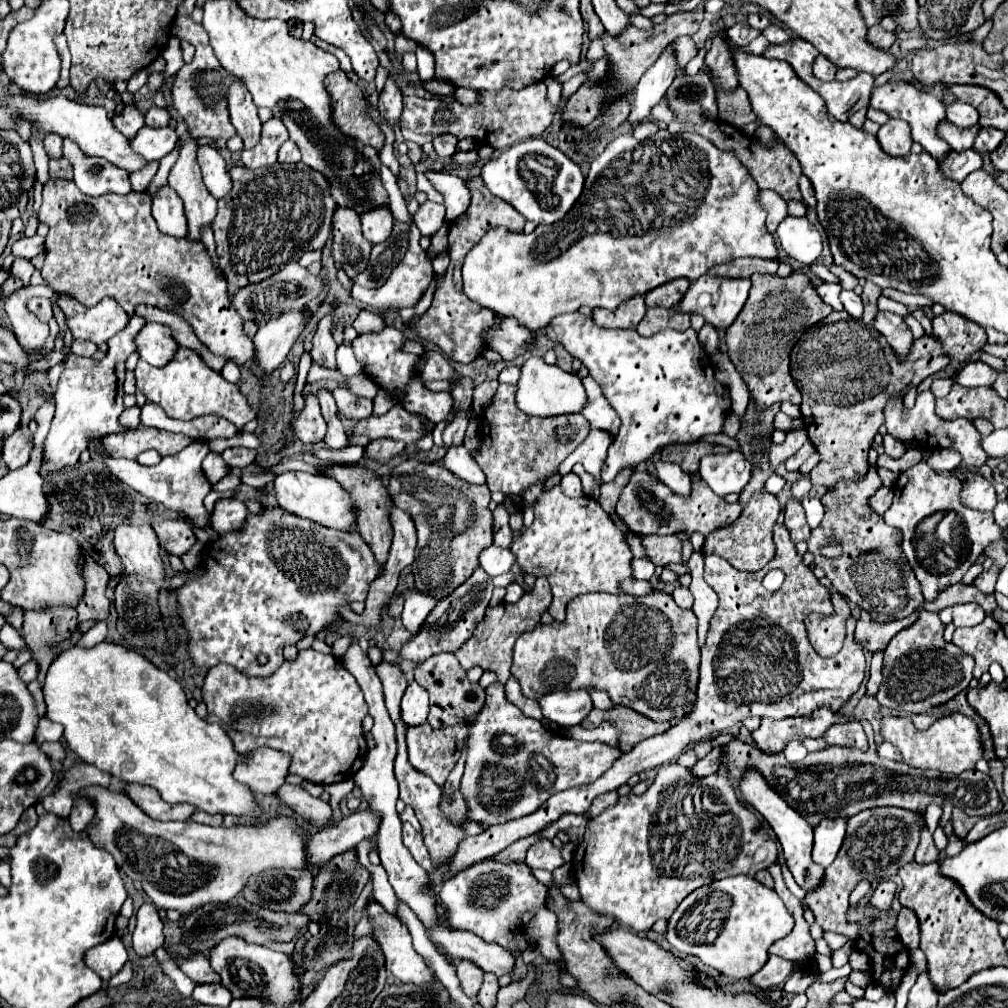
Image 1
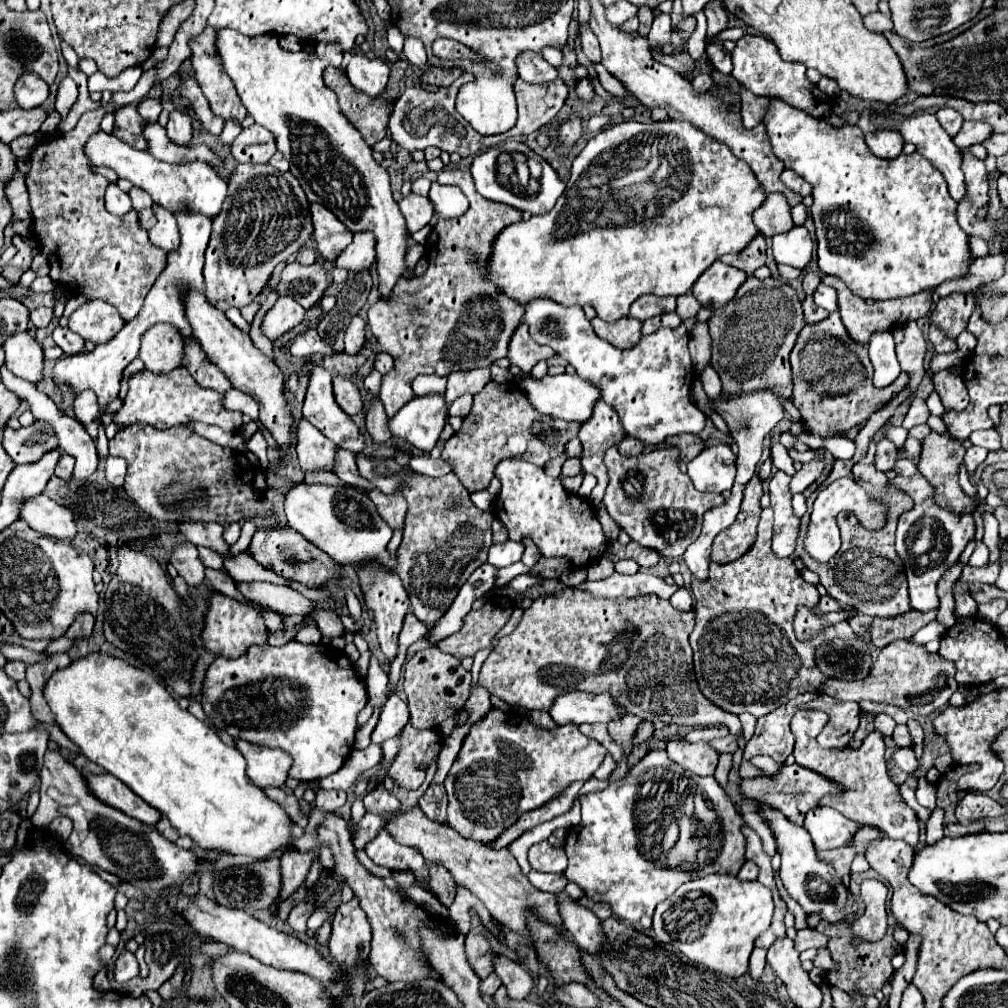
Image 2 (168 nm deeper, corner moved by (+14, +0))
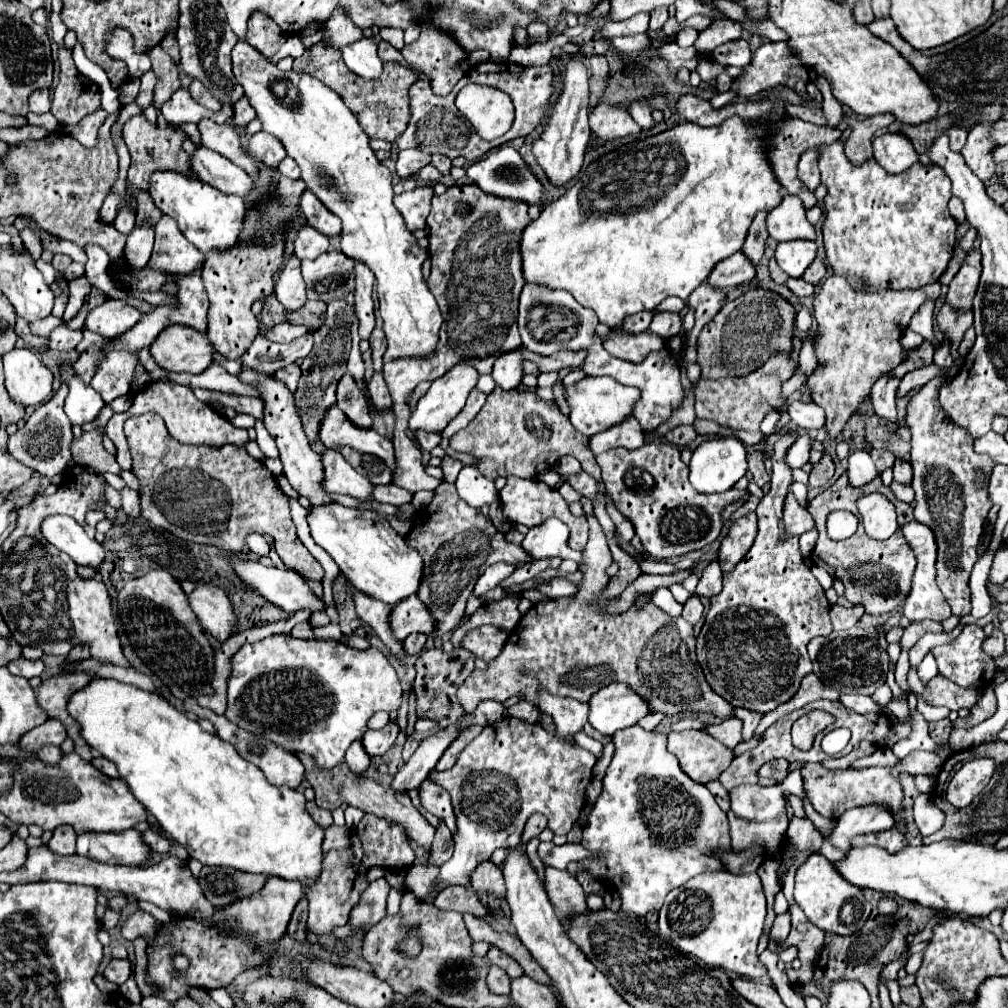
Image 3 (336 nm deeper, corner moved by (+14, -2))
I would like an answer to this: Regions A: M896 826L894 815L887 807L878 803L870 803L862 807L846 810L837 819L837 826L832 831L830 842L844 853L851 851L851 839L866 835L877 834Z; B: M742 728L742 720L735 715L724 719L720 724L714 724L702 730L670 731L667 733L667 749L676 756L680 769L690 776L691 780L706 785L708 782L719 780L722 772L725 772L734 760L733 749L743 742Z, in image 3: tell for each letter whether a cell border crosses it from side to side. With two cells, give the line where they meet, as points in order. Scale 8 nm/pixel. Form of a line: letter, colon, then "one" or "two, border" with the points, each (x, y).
A: one
B: two, border (704, 729), (718, 739), (732, 749)

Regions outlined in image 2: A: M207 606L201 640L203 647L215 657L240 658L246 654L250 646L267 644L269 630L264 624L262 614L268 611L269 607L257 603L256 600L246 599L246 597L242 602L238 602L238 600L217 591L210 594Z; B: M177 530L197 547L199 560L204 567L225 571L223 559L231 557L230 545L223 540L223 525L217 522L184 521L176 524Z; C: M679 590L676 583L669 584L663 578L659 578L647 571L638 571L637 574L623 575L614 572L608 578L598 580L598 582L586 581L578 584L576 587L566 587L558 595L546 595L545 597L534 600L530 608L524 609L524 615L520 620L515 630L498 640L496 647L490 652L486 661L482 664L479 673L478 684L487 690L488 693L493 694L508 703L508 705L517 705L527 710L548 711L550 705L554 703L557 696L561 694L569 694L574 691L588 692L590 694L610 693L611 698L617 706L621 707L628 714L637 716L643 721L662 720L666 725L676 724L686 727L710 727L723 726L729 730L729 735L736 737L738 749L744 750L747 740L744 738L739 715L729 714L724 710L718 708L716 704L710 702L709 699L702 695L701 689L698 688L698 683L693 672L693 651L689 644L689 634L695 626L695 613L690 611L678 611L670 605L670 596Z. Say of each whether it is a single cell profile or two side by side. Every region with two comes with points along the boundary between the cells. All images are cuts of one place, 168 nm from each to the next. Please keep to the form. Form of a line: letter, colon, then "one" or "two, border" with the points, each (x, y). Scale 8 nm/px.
A: one
B: two, border (197, 547), (199, 545), (210, 547), (223, 558)
C: two, border (574, 588), (605, 598), (653, 592), (668, 599)

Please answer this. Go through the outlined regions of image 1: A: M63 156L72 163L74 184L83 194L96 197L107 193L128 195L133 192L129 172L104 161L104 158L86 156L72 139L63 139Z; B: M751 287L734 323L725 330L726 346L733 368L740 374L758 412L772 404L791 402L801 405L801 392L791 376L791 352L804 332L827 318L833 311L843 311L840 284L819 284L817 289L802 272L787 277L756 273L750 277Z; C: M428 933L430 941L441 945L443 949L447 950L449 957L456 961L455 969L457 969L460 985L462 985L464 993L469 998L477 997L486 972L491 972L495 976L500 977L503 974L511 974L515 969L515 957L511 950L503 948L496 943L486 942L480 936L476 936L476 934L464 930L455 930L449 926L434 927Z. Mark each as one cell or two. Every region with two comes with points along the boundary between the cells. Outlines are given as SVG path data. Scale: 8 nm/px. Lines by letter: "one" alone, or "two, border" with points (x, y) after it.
A: one
B: two, border (817, 289), (816, 292), (819, 297), (833, 310)
C: two, border (456, 962), (461, 959), (471, 960), (485, 972)

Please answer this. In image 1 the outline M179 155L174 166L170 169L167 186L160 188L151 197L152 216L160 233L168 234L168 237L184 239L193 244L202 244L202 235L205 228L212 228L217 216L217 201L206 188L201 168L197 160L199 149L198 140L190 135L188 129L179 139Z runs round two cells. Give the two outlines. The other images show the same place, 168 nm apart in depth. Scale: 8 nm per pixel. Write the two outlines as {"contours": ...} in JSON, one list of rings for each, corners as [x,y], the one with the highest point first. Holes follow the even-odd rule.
{"contours":[[[[188,129],[184,130],[184,134],[179,139],[179,155],[174,166],[170,169],[167,186],[172,187],[180,196],[184,205],[185,216],[187,218],[188,234],[187,241],[193,244],[202,244],[202,235],[205,228],[212,228],[217,216],[217,201],[212,197],[206,188],[201,168],[197,160],[199,149],[198,140],[190,135]]],[[[172,187],[160,188],[151,200],[152,216],[160,233],[168,234],[171,238],[187,238],[188,225],[184,205],[180,196],[172,191]]]]}

